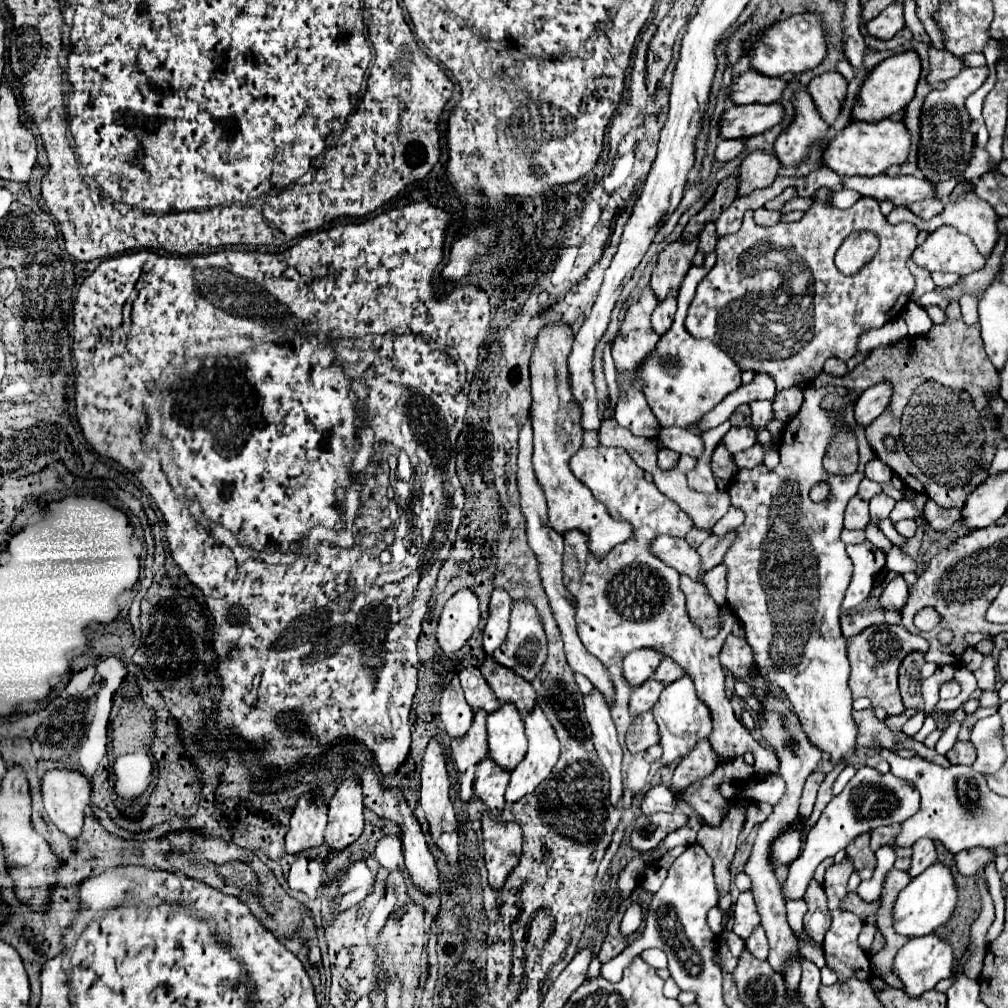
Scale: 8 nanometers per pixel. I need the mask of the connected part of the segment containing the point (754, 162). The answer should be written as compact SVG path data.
M753 150L745 156L741 162L741 186L739 186L739 196L747 196L757 188L771 186L773 180L777 178L781 162L773 152L765 150Z

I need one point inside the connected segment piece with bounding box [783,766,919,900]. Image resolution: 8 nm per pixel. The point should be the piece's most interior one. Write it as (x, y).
(871, 799)

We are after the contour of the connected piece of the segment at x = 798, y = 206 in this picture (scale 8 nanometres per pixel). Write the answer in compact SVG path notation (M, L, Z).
M791 198L791 200L787 200L785 204L783 204L783 208L779 210L781 214L787 214L787 212L793 212L793 210L807 210L811 206L811 198Z

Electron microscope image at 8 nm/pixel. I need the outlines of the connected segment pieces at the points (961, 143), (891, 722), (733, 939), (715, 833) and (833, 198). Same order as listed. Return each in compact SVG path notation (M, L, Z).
M987 66L963 68L959 76L945 82L945 88L937 88L927 94L921 106L921 140L917 148L917 166L923 178L929 182L943 182L943 176L965 182L963 174L975 150L975 134L971 132L971 116L965 108L965 100L987 80L987 76Z
M905 710L901 716L895 716L895 718L885 718L885 724L887 724L887 728L889 730L893 730L893 732L899 732L901 730L901 726L911 718L915 714L915 710Z
M723 932L723 934L725 934L725 938L727 938L727 942L729 942L731 952L735 954L735 958L739 958L741 952L743 952L743 948L745 948L745 942L743 942L735 932Z
M735 804L729 816L719 826L715 828L703 826L697 834L697 842L713 858L713 872L719 896L729 892L729 882L731 882L729 862L737 850L737 836L741 832L743 820L745 820L745 808L743 804Z
M839 190L839 192L831 192L829 196L829 204L833 204L835 208L849 208L857 202L859 194L855 190Z

